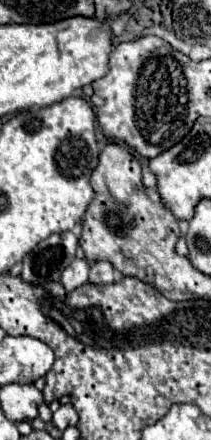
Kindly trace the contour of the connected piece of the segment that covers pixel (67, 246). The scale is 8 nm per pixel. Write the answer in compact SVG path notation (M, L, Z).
M71 232L51 234L23 258L21 278L27 282L59 280L61 272L75 258L77 238Z

